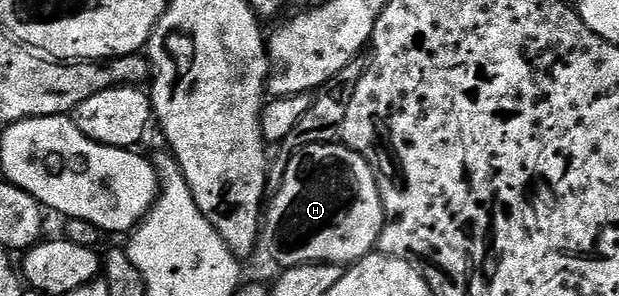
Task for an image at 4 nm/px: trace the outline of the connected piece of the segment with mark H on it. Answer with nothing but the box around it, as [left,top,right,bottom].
[260,141,387,268]

